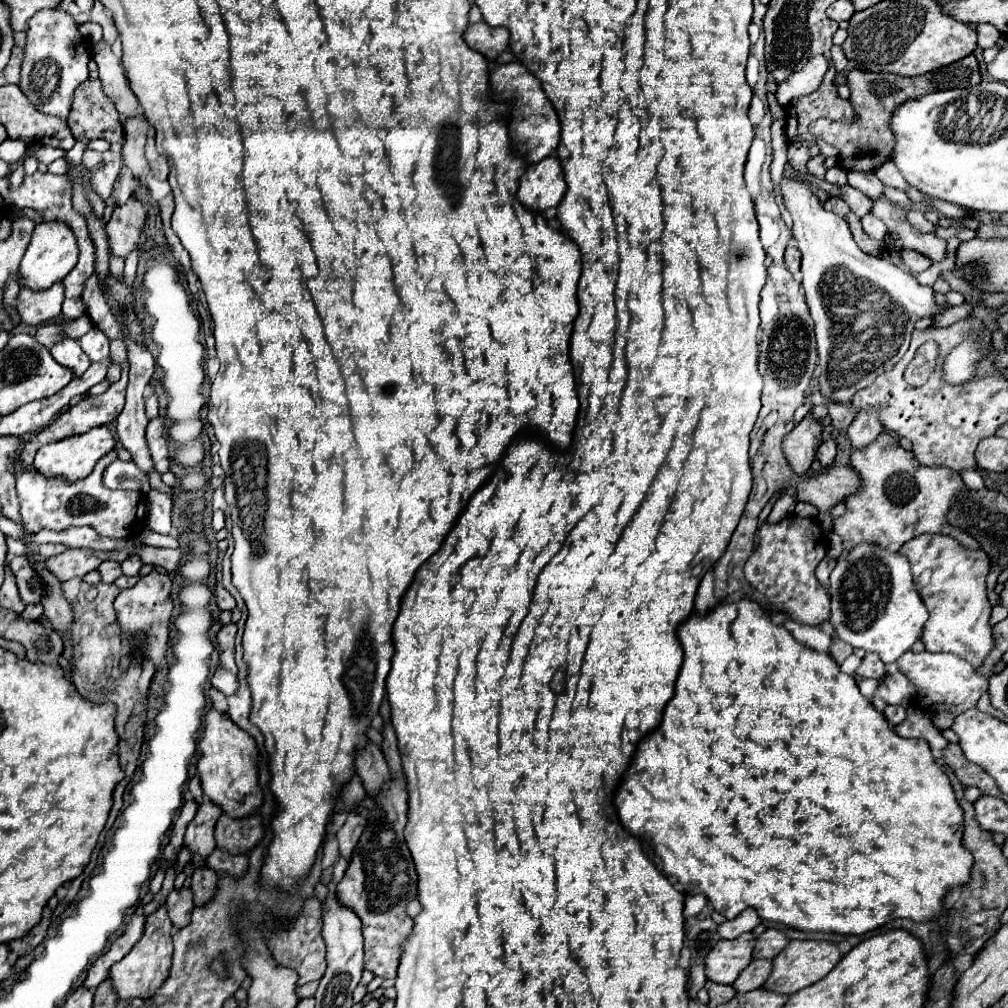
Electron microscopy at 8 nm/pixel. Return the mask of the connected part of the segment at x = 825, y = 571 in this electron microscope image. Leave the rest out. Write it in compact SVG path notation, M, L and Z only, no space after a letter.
M824 557L823 560L818 564L815 574L820 582L820 584L825 587L829 588L830 586L830 573L836 566L837 559L828 559L827 557Z

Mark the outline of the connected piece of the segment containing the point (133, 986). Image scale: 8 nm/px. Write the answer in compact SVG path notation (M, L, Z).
M160 907L154 915L146 919L146 931L134 949L118 963L112 965L108 979L112 981L114 991L118 993L118 1003L128 1005L134 999L150 999L156 989L168 979L168 969L172 965L172 923L166 915L166 907Z

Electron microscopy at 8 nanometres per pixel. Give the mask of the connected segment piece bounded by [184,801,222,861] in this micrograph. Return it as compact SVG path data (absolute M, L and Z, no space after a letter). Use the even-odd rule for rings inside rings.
M204 801L198 807L196 817L192 819L192 823L186 829L184 847L190 853L200 855L204 861L216 849L216 843L214 843L214 825L216 825L220 813L222 813L222 809L218 809L218 805L210 803L210 801Z

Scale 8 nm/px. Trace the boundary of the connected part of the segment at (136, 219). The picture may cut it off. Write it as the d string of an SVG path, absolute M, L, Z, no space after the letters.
M134 197L114 209L112 219L106 225L114 255L126 257L136 247L136 241L144 227L144 219L146 219L146 211L142 203Z

